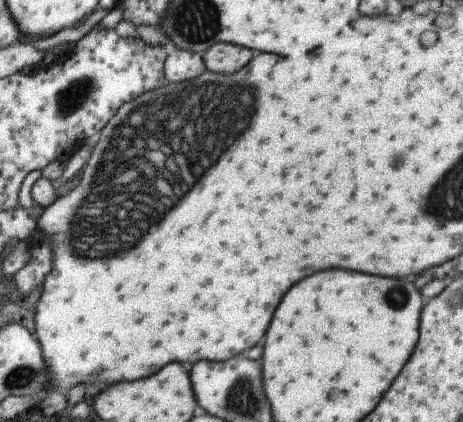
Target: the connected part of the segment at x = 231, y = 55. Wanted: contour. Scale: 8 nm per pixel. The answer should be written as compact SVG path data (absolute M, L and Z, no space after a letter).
M218 42L208 47L201 57L206 71L232 74L248 64L248 60L252 58L252 52L242 46Z

